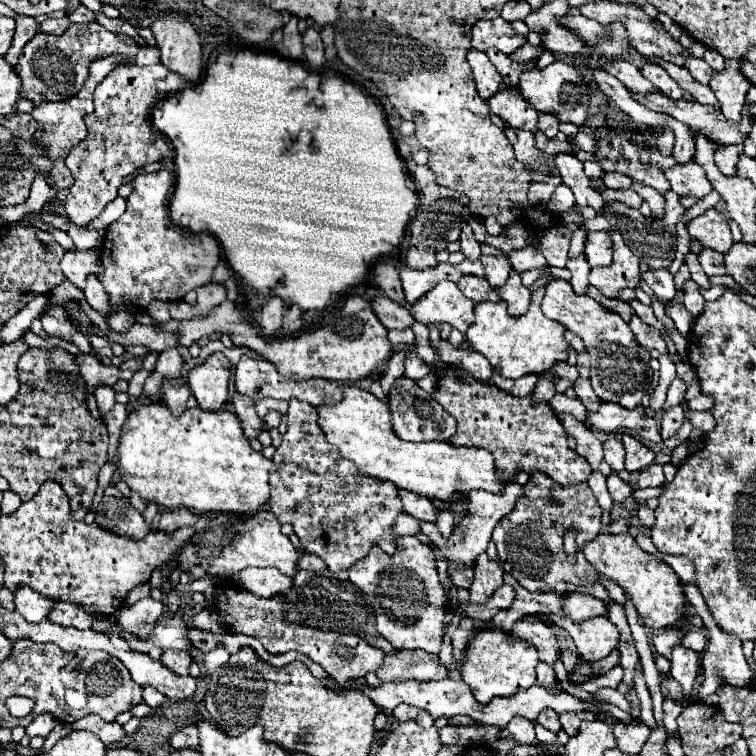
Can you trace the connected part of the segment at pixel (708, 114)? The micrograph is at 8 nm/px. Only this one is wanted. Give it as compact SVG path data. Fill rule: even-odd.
M655 92L655 96L637 96L637 100L641 100L641 104L645 104L647 108L653 108L655 112L675 116L691 130L705 132L705 136L717 144L737 144L743 142L745 136L749 134L751 114L747 112L747 108L743 108L745 120L741 120L741 124L735 126L729 124L717 108L703 106L695 100L671 100L661 92Z

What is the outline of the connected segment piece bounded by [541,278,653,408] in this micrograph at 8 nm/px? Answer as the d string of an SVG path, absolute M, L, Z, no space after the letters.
M551 278L545 284L545 298L541 310L547 318L561 322L565 328L581 336L591 354L591 386L595 394L605 402L615 402L625 408L637 408L643 394L651 388L653 370L649 366L649 350L645 350L633 336L629 324L621 316L605 310L599 302L589 296L573 292L571 284L561 278Z

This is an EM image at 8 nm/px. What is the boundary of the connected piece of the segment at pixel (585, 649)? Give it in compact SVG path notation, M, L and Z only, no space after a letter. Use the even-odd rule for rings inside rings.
M547 614L547 620L555 622L557 626L569 632L579 650L579 656L583 656L585 660L601 660L609 656L609 652L615 650L619 644L619 632L615 624L611 624L609 618L605 616L589 618L585 622L575 622L557 614L551 616Z

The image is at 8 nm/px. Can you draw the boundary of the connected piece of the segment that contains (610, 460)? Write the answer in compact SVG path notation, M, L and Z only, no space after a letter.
M609 436L603 444L605 448L605 462L615 470L615 472L621 472L625 468L625 448L623 448L623 442L617 440L615 436Z

